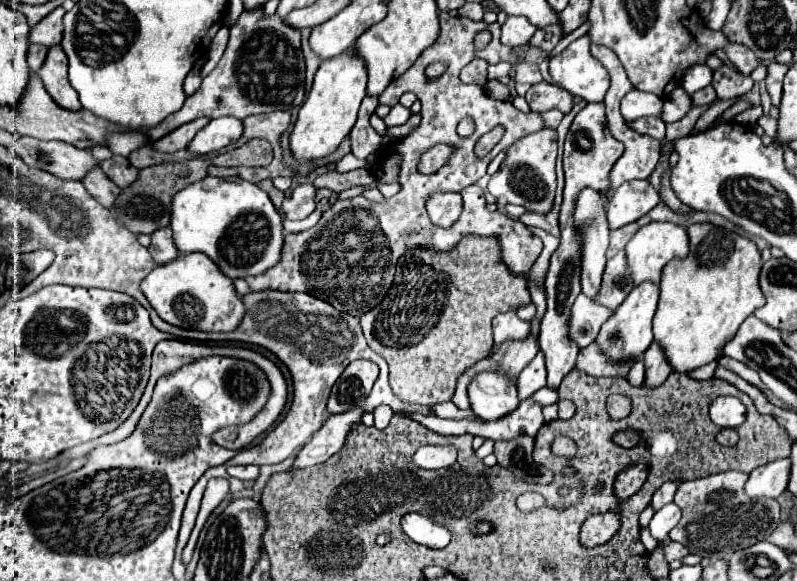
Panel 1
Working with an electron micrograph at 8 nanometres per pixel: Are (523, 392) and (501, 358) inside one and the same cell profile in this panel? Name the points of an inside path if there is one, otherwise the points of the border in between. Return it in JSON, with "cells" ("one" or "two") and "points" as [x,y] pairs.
{"cells":"two","points":[[516,385],[518,384],[520,373],[532,362],[532,359],[538,354],[539,350]]}

